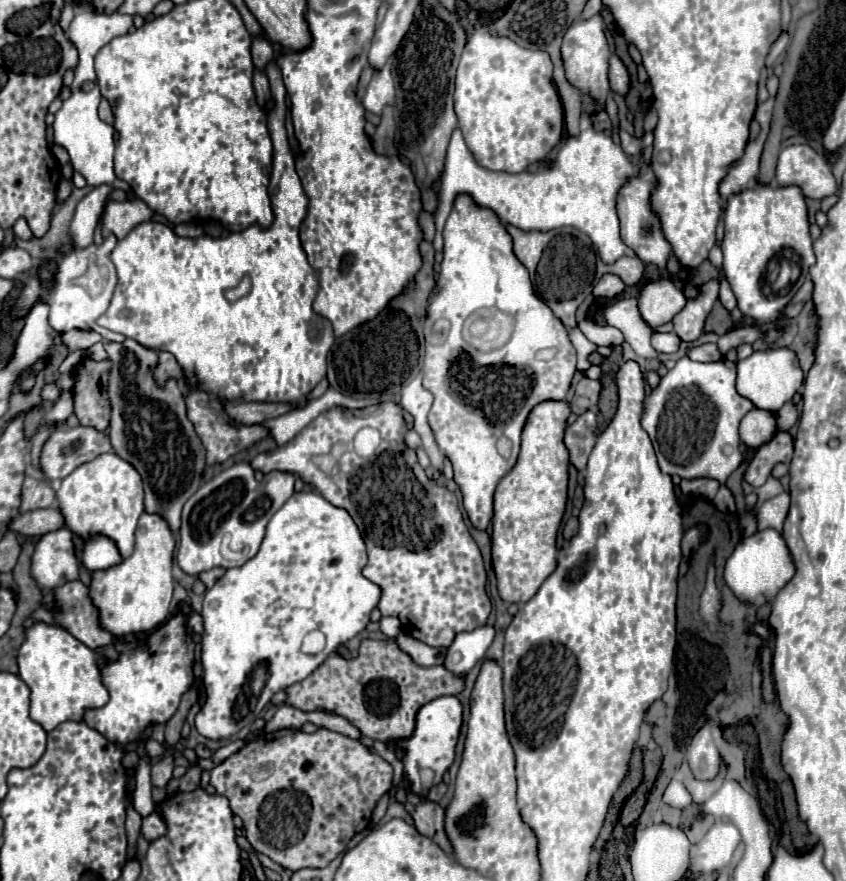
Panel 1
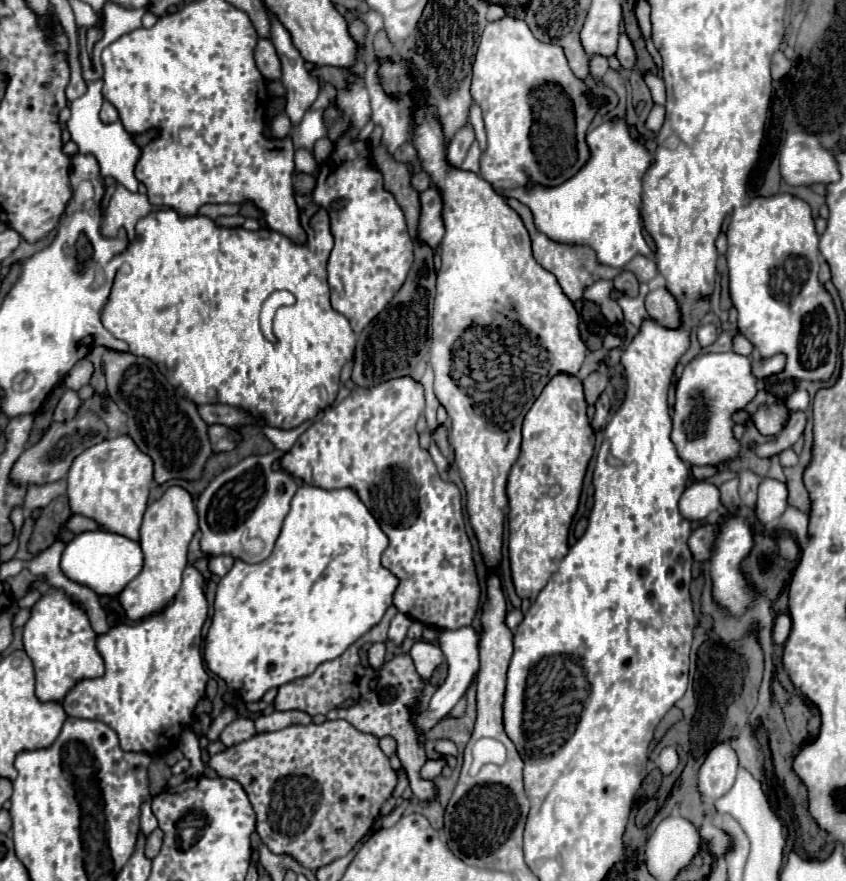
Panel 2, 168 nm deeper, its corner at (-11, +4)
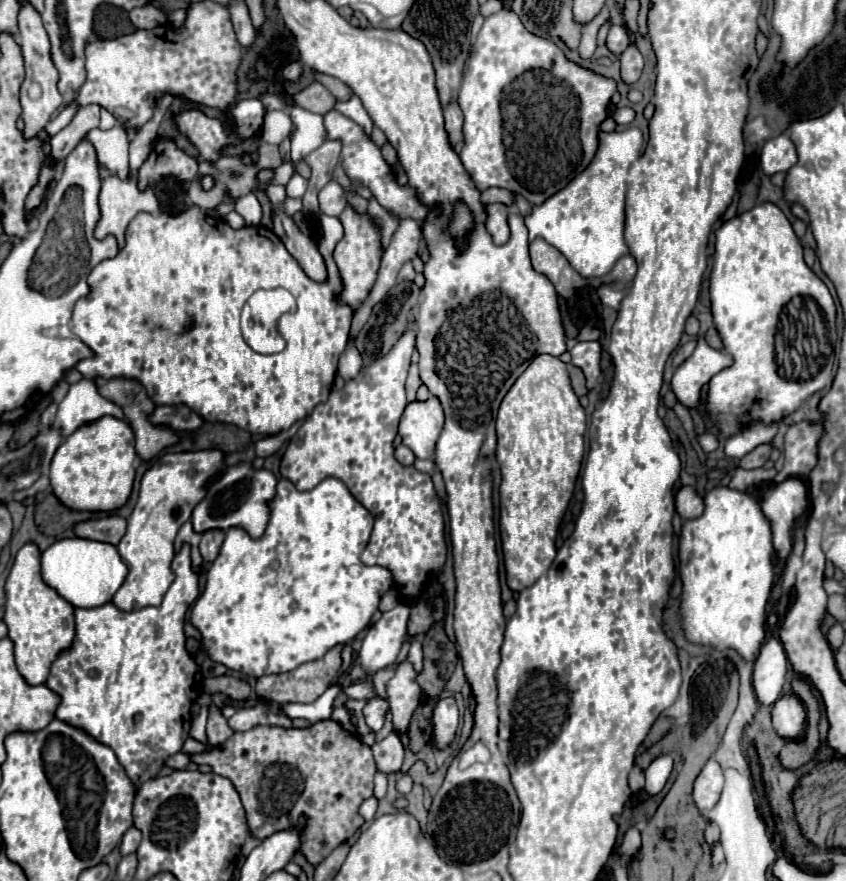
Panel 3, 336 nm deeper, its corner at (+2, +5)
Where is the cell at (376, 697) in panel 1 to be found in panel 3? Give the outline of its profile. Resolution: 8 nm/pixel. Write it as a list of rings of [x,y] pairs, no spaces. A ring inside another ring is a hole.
[[[342,645],[330,649],[322,659],[304,663],[288,673],[258,677],[254,687],[256,695],[272,703],[284,703],[284,697],[290,697],[288,701],[300,701],[300,697],[320,697],[338,677],[342,667],[340,651]]]

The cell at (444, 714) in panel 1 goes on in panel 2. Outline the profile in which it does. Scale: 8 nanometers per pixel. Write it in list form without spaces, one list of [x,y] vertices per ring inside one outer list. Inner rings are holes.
[[[427,758],[427,762],[421,768],[421,776],[433,780],[433,778],[437,778],[441,774],[441,770],[445,766],[447,766],[447,760],[445,758]]]

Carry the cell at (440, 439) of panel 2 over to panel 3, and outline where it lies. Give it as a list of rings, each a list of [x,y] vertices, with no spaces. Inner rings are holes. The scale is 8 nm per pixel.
[[[430,395],[426,401],[410,401],[406,405],[398,425],[398,435],[402,437],[402,445],[412,449],[416,459],[430,459],[442,427],[442,405],[438,397]]]

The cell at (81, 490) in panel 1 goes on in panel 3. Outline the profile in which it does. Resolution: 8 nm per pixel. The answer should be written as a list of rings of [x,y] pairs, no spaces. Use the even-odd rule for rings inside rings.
[[[100,417],[98,421],[90,421],[80,425],[72,435],[68,435],[62,445],[56,449],[50,463],[50,485],[54,495],[70,509],[76,511],[112,511],[122,507],[132,491],[134,481],[134,431],[124,419],[116,417]]]

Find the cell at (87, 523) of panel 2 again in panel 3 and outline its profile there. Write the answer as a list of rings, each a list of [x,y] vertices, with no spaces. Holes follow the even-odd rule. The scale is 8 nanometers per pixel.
[[[104,517],[98,521],[84,521],[76,525],[76,535],[82,539],[102,541],[110,545],[118,545],[118,541],[126,533],[126,519],[124,517]]]

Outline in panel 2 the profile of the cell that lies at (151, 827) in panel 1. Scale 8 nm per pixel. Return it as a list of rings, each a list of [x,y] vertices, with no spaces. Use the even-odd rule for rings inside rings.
[[[155,828],[149,836],[147,836],[147,848],[145,848],[145,854],[149,858],[155,858],[155,854],[159,854],[159,846],[163,844],[163,830]]]

